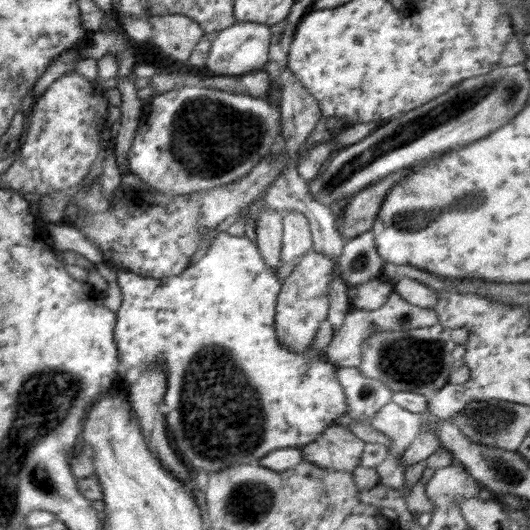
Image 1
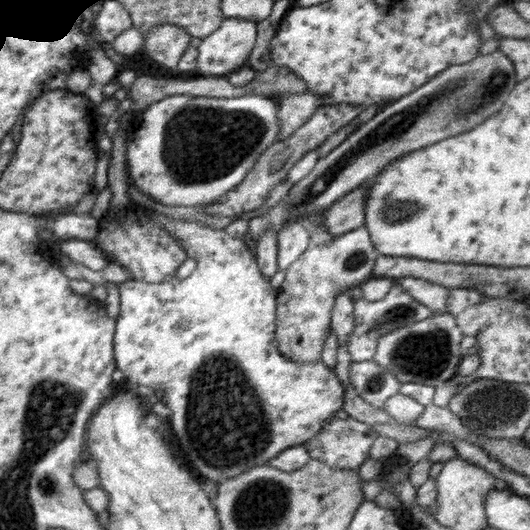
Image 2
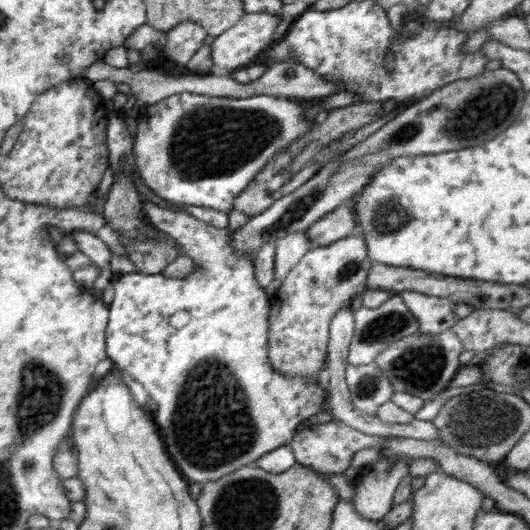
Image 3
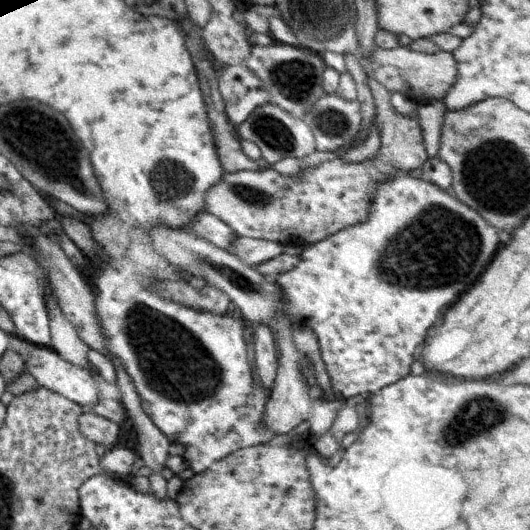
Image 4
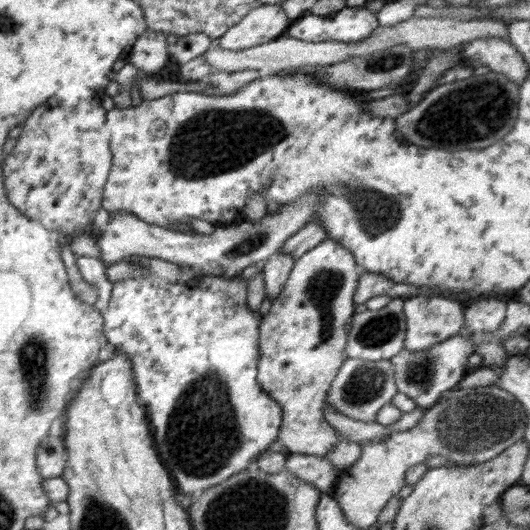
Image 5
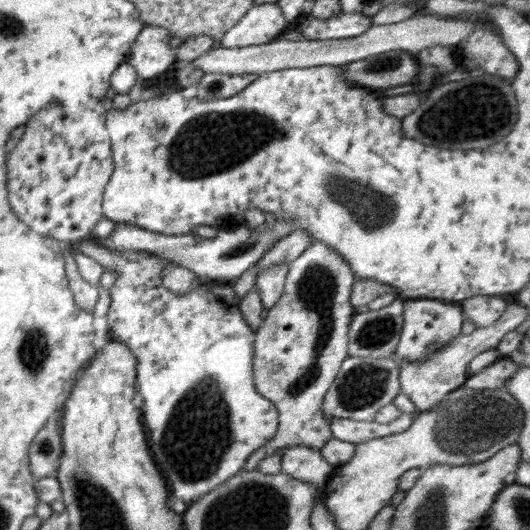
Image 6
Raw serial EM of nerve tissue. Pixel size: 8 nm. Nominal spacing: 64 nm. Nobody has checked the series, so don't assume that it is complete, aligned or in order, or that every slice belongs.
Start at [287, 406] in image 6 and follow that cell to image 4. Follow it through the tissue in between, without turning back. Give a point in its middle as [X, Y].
[309, 206]

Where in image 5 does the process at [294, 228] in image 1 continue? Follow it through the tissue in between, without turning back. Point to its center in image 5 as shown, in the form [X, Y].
[276, 270]

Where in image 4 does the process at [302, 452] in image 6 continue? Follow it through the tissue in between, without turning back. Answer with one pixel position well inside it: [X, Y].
[432, 113]

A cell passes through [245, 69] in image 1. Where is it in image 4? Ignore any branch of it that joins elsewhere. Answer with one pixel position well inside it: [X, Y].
[50, 370]

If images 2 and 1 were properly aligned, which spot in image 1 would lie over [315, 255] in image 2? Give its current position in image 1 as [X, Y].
[316, 258]

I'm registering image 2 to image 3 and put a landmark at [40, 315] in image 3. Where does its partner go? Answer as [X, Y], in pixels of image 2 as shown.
[43, 329]

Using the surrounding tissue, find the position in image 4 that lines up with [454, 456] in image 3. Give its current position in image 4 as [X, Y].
[358, 13]

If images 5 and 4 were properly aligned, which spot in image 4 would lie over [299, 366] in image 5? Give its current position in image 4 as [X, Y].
[342, 191]

